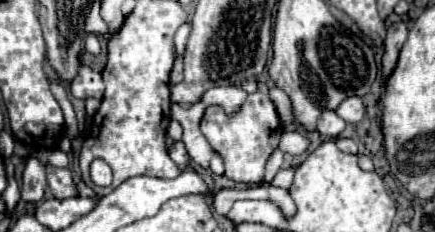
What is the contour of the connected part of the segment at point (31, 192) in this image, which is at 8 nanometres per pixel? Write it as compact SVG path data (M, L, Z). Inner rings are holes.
M35 156L25 158L23 170L23 186L21 186L21 200L25 202L39 202L47 188L45 178L45 164L41 164Z

